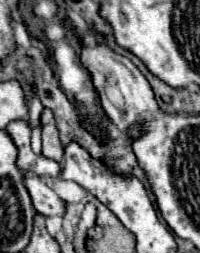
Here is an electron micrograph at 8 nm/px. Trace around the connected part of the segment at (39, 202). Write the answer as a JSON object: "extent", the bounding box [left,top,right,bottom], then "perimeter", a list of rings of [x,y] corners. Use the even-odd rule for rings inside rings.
{"extent":[26,176,66,216],"perimeter":[[[28,176],[26,178],[26,186],[34,204],[34,210],[42,216],[64,216],[66,212],[66,204],[60,196],[56,196],[56,192],[46,186],[38,176]]]}

